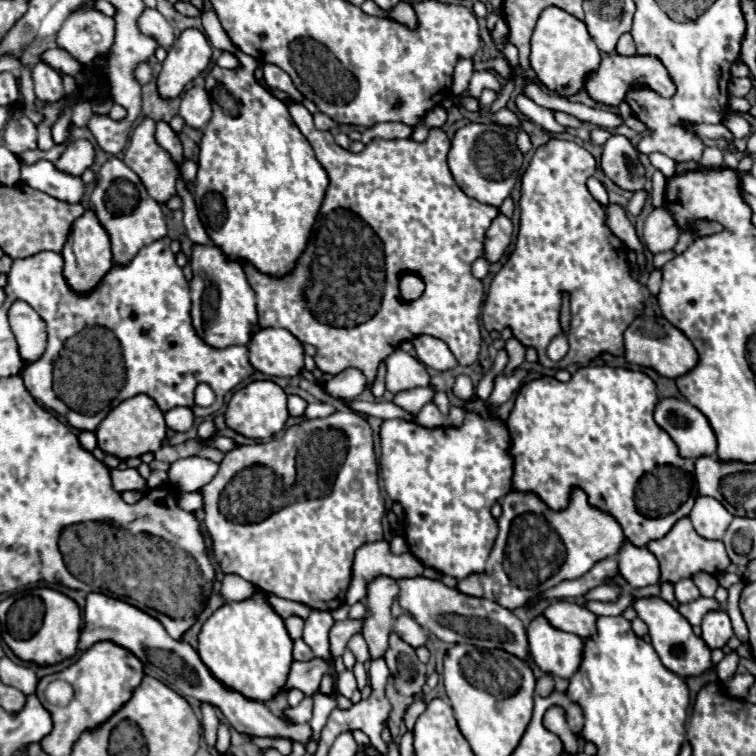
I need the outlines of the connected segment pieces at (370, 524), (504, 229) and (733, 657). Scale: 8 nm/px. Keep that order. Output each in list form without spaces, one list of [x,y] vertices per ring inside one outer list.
[[[334,411],[332,415],[322,417],[322,419],[304,419],[298,425],[288,427],[282,437],[276,435],[270,441],[234,447],[232,451],[228,451],[224,455],[224,459],[220,461],[218,473],[214,475],[214,479],[208,485],[204,485],[200,489],[200,493],[204,497],[204,527],[212,539],[214,559],[218,561],[220,569],[226,575],[232,573],[232,575],[238,575],[238,577],[254,583],[256,587],[264,589],[266,593],[272,593],[272,595],[288,599],[288,601],[304,603],[312,609],[334,611],[340,605],[344,605],[346,591],[348,591],[348,585],[352,579],[352,559],[354,559],[356,549],[362,547],[364,543],[380,541],[384,537],[382,517],[386,513],[386,505],[384,505],[384,497],[378,487],[378,461],[376,461],[376,453],[374,453],[374,435],[372,435],[372,427],[366,421],[366,417],[356,411]]]
[[[498,215],[490,229],[486,231],[486,239],[484,239],[484,259],[488,263],[496,263],[506,247],[510,245],[510,239],[512,239],[512,221],[504,215]]]
[[[736,651],[726,653],[726,657],[716,665],[716,673],[718,673],[720,681],[730,679],[734,675],[734,671],[736,671],[736,665],[738,665],[738,653]]]

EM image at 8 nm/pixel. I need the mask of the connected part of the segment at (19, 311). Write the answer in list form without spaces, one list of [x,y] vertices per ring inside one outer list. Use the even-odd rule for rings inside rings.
[[[16,301],[8,309],[8,321],[20,347],[20,357],[24,361],[38,359],[46,349],[46,323],[40,315],[28,303]]]

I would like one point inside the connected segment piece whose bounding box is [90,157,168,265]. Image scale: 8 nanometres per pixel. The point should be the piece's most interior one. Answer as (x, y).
(133, 219)

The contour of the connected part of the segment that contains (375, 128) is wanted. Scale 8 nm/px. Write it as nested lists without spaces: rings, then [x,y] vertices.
[[[376,123],[362,133],[361,142],[367,145],[372,139],[406,139],[410,133],[412,127],[402,123]]]

